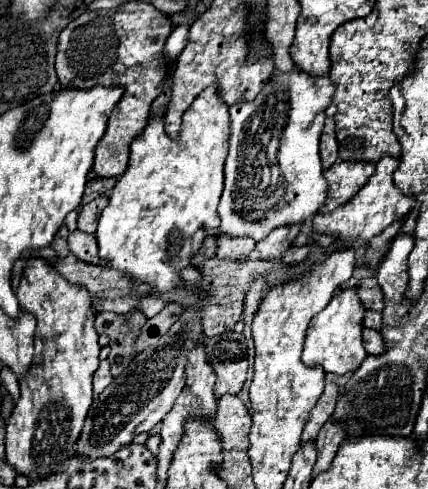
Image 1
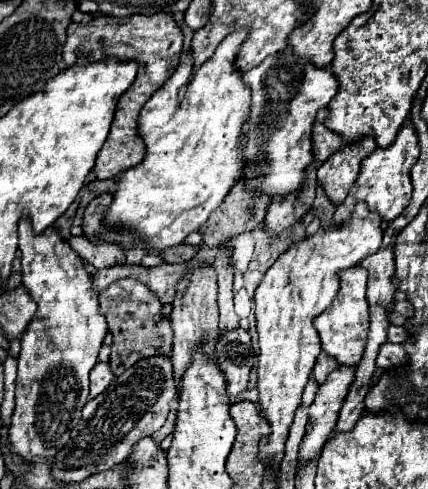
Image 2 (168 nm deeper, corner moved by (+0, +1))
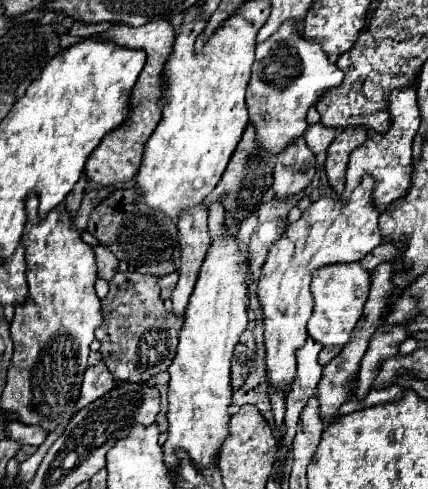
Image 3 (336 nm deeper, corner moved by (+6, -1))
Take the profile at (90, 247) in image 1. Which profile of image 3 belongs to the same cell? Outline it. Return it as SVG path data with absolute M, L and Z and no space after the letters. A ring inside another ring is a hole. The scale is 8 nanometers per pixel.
M102 244L98 246L92 246L94 254L96 254L96 264L98 264L98 276L104 278L104 280L112 280L112 276L116 274L116 268L118 268L118 260L116 256Z

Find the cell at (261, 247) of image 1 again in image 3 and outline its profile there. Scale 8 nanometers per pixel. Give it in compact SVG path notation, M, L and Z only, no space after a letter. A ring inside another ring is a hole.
M298 140L282 156L278 156L274 166L274 184L272 192L274 198L286 200L302 192L314 178L316 172L316 158L306 146L304 140Z

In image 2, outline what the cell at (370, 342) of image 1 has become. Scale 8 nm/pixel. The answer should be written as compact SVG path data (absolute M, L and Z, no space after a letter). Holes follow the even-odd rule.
M386 342L380 348L376 364L380 368L386 368L386 370L398 368L398 366L406 366L408 364L408 354L406 354L406 350L404 350L402 344L390 344L390 342Z

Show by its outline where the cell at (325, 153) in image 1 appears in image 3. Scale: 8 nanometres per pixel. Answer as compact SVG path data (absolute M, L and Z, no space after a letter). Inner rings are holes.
M310 124L304 132L304 140L310 146L310 150L314 154L326 152L326 148L332 144L332 140L336 138L336 130L334 128L326 128L322 124Z

